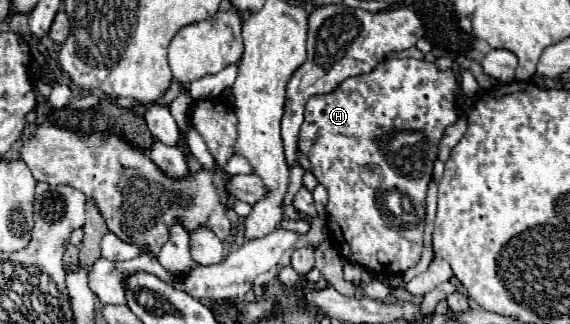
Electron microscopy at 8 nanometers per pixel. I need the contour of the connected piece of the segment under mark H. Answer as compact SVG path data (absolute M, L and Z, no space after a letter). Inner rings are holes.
M390 59L378 63L372 73L346 79L334 93L312 97L306 103L298 147L310 159L318 183L328 191L328 237L346 261L360 263L378 275L402 275L406 269L418 265L424 247L426 187L432 179L432 165L438 155L436 149L442 133L458 119L454 109L457 90L456 77L450 69L438 71L434 63L416 59ZM380 143L386 143L392 149L384 153ZM366 165L382 169L382 181L378 187L370 187L362 181L360 169Z

